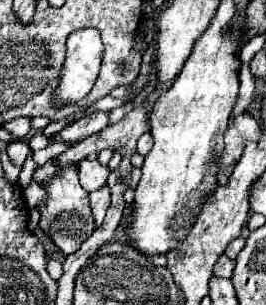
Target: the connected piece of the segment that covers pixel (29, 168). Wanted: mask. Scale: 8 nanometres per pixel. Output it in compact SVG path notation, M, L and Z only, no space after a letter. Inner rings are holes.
M32 152L29 153L29 155L27 156L27 159L22 167L22 170L20 172L19 178L18 178L18 185L24 190L25 188L27 188L32 175L35 171L35 169L37 169L38 165L35 163L35 161L33 160L32 157Z

